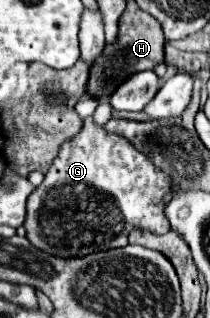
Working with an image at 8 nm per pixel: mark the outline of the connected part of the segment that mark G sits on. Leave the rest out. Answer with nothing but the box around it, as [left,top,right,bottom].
[24,117,172,259]

